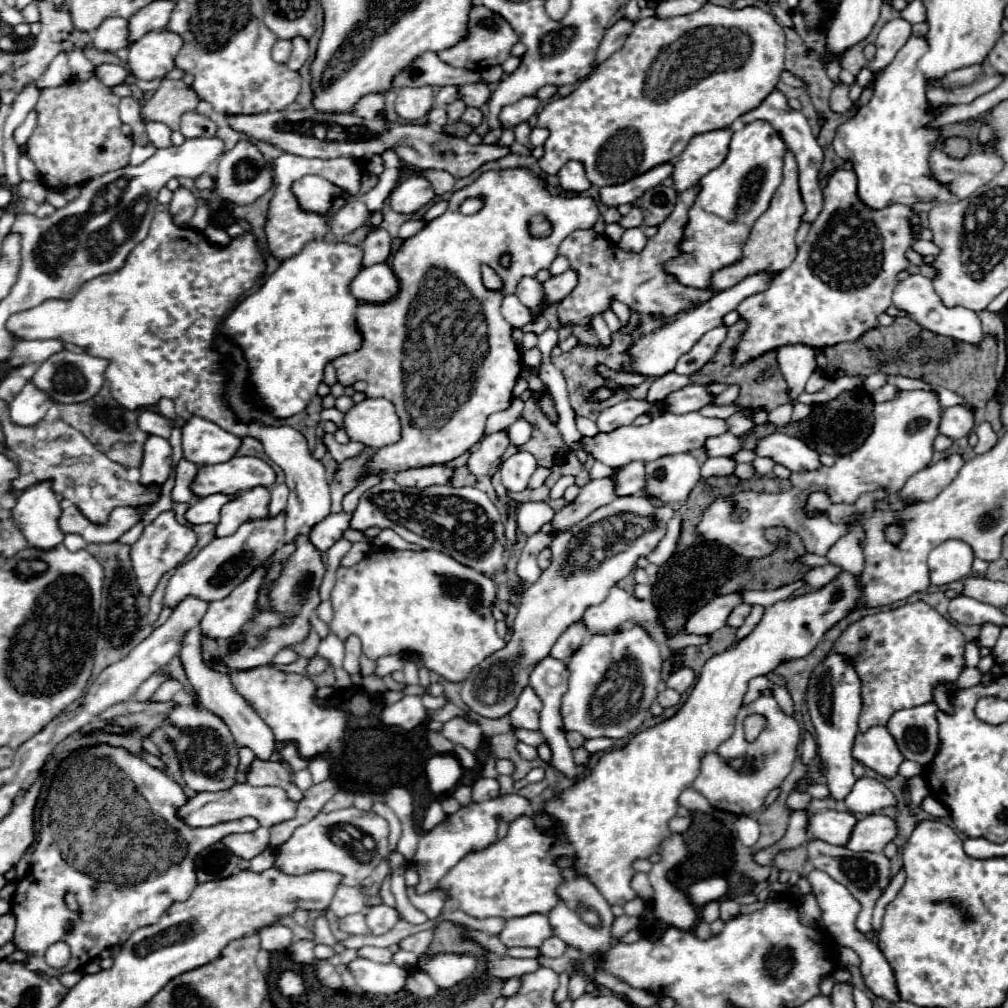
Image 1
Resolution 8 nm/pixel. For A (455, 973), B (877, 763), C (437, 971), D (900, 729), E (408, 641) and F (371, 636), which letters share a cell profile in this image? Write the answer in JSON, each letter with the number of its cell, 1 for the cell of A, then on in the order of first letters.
{"A":1,"B":2,"C":1,"D":3,"E":4,"F":4}

